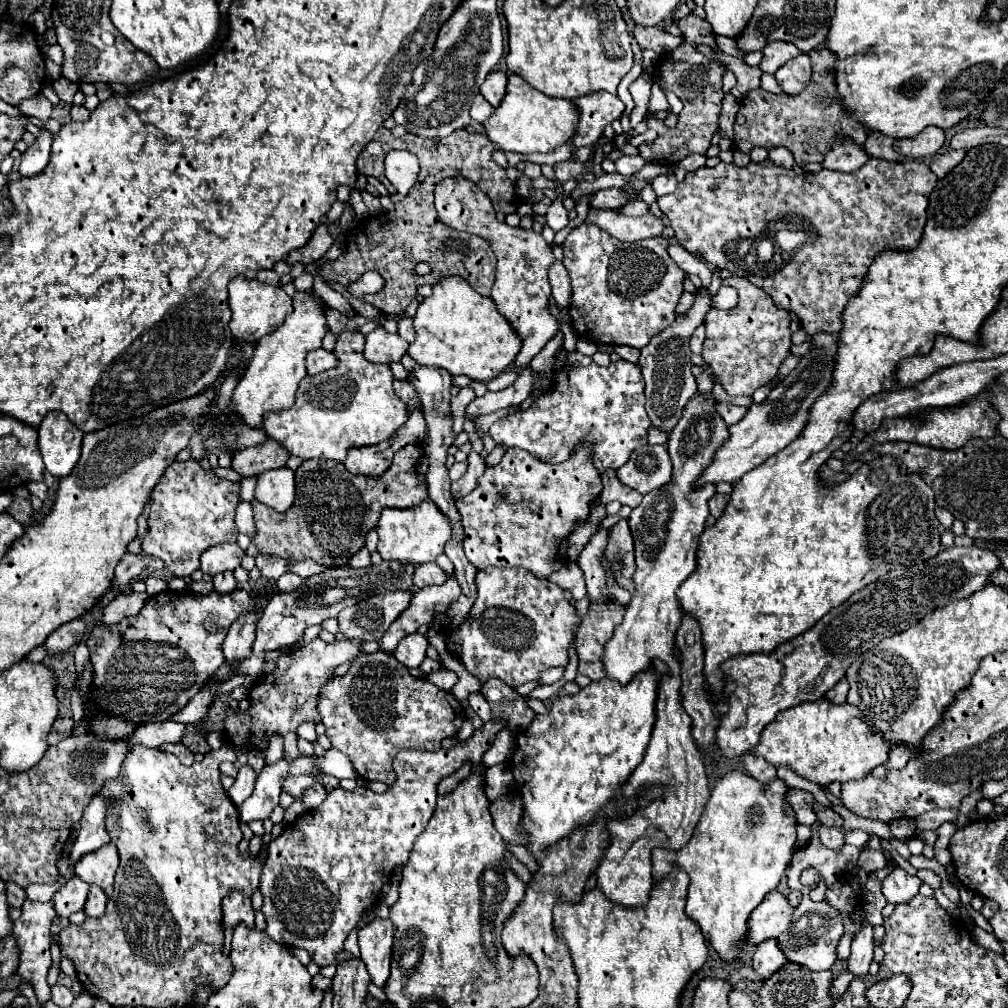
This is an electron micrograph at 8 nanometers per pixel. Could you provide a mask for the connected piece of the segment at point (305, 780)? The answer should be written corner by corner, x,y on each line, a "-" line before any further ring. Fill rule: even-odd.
312,770
312,772
308,772
308,774
298,774
298,776
288,774
288,776
284,778
284,782
282,782
282,790
288,792
290,796
294,796
296,800
300,800
310,786
318,784
318,776
320,776
320,774
322,774
320,770

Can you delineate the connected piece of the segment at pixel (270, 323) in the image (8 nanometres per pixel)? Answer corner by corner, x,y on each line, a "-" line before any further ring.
236,276
228,284
228,306
232,310
232,320
230,320
230,330
236,338
242,338
246,342
256,342
262,336
274,332
288,314
292,314
292,298
280,288
280,286
270,286
262,284
258,280
248,280
244,276

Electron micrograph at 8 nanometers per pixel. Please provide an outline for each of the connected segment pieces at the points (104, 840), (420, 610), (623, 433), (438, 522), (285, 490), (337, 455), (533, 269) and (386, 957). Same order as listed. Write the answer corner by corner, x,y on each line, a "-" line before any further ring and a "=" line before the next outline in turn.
96,794
92,798
92,802
84,808
84,816
80,820
80,832
78,832
78,838
76,838
76,842
72,846
72,854
70,854
70,868
74,868
76,862
84,854
94,852
110,842
110,836
108,836
106,824
104,824
106,812
108,812
108,804
100,794
=
448,578
442,586
428,586
418,590
412,596
410,606
392,622
392,628
388,628
388,632
382,636
380,650
394,652
396,644
404,636
418,632
418,628
424,624
430,624
434,620
434,614
448,610
448,604
452,604
456,596
460,596
456,578
=
618,360
606,368
592,362
590,366
564,366
556,370
552,386
528,410
500,418
488,432
496,444
528,450
550,464
568,460
584,442
592,448
596,470
604,474
608,468
616,470
626,464
632,450
646,444
648,426
640,366
=
424,500
414,508
384,508
376,526
380,536
378,552
384,560
398,560
402,564
424,564
434,562
444,552
450,540
450,520
444,516
432,500
=
284,466
260,474
256,500
262,500
262,504
272,506
276,512
286,512
294,502
294,472
=
344,332
338,336
334,356
338,358
338,366
332,370
326,370
316,376
306,376
300,382
300,388
296,392
296,404
290,410
282,412
268,412
264,416
264,430
268,436
278,440
292,456
300,456
302,460
310,458
330,458
344,462
344,454
352,446
372,446
380,444
394,436
394,432
408,420
408,412
404,408
404,402
394,394
392,390
392,370
388,364
372,364
364,360
362,356
364,346
364,334
350,334
=
460,176
446,178
436,184
436,210
440,220
454,230
464,230
490,242
498,258
492,300
498,312
508,318
522,338
522,350
518,352
514,364
520,368
528,366
530,360
544,348
544,344
560,330
560,322
548,312
548,300
552,296
548,268
554,264
550,244
542,238
540,232
534,232
532,228
526,230
500,222
490,204
490,198
476,184
=
374,918
370,924
360,928
360,932
358,932
360,956
366,962
372,982
380,988
386,984
388,974
390,974
394,932
396,932
394,922
382,920
382,918

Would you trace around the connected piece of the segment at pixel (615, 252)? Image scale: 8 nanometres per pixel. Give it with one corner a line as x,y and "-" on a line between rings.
582,224
574,228
564,242
564,266
572,278
572,302
570,316
572,326
580,338
596,340
600,344
624,344
632,348
644,348
656,334
668,328
676,320
676,306
680,294
684,292
682,280
684,272
672,264
672,258
666,252
666,238
648,238
640,242
620,242
612,238
606,230
596,228
594,224

